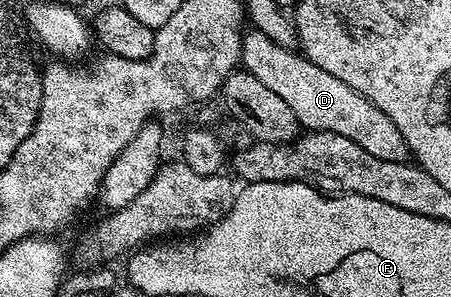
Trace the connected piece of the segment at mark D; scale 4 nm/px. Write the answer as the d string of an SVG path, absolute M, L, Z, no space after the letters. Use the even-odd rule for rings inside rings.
M249 29L244 32L241 41L240 66L255 77L259 77L259 81L263 81L263 85L267 85L267 89L272 89L278 97L283 97L283 102L295 113L302 128L309 131L339 133L339 137L347 137L355 141L359 149L367 149L367 153L371 153L371 157L379 157L379 161L403 163L410 158L411 152L407 141L403 141L403 133L395 129L395 121L391 121L391 117L384 115L375 104L367 101L359 92L353 91L351 85L343 85L339 77L331 77L327 69L319 69L319 65L305 58L304 54L280 48L275 41L269 40L263 33Z

